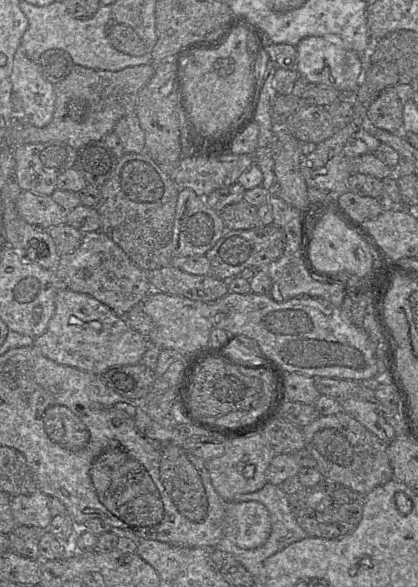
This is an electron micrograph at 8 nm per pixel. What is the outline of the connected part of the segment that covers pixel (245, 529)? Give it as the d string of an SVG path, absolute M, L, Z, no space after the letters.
M227 501L225 534L238 547L252 549L261 546L271 531L267 508L258 501Z

